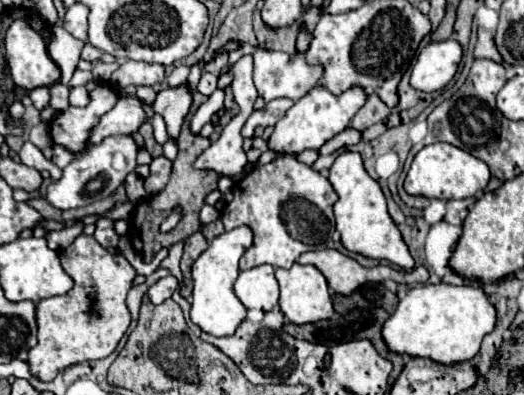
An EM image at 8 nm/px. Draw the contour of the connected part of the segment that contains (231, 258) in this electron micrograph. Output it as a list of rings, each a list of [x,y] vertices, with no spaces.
[[[247,226],[219,234],[209,248],[193,262],[193,302],[191,302],[191,322],[203,332],[213,336],[231,336],[237,326],[245,320],[247,308],[239,302],[233,292],[233,284],[239,276],[239,258],[253,242],[253,232]]]

